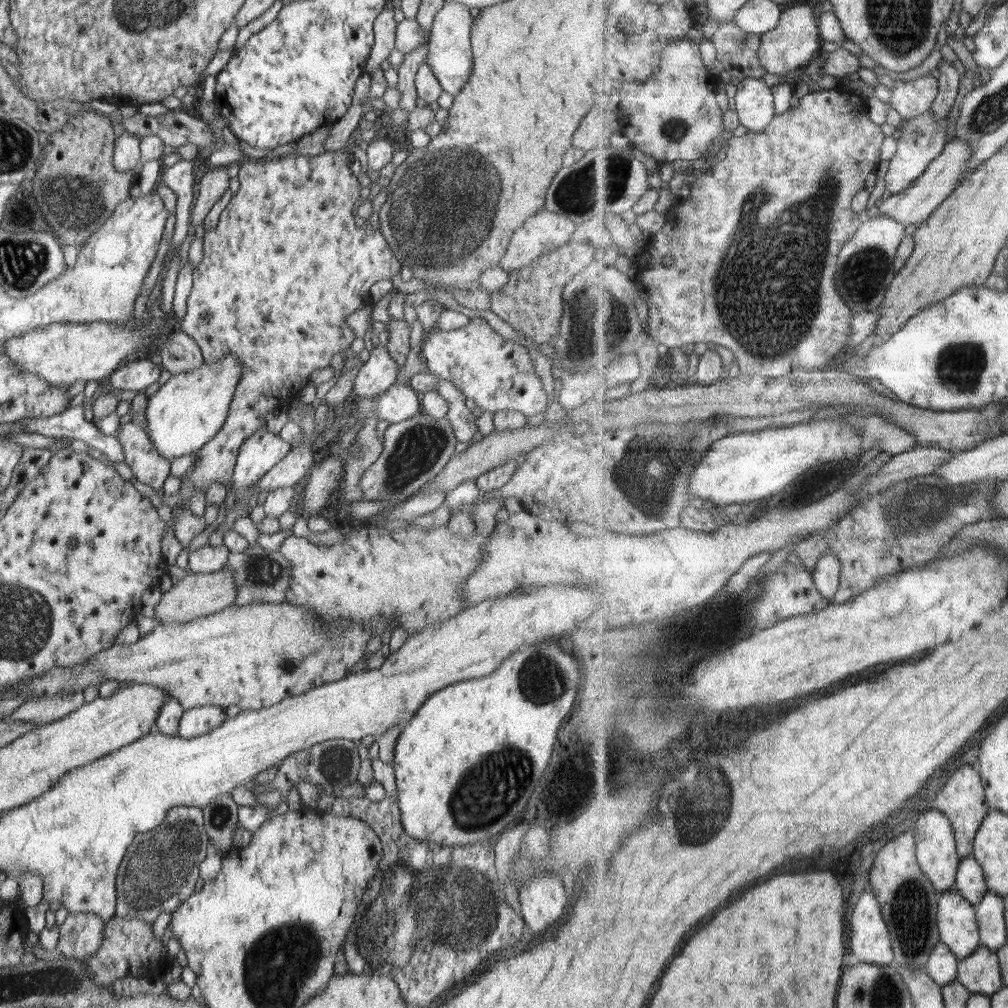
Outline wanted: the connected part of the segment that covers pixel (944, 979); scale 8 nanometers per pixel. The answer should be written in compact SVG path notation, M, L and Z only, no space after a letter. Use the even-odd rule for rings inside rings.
M942 940L934 949L927 970L945 986L959 980L960 965L961 958Z

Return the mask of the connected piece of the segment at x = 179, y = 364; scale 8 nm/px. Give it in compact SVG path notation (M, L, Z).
M182 331L169 333L169 337L165 337L156 347L164 368L172 375L196 370L205 362L198 343Z

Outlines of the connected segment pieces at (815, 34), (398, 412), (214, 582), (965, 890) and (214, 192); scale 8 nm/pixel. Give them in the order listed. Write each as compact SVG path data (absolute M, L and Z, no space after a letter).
M802 4L802 6L796 5L796 8L788 10L780 26L763 35L763 45L759 53L770 73L786 75L792 70L795 71L818 62L819 54L823 51L823 44L824 38L814 8L808 4Z
M398 384L394 390L372 398L377 400L375 417L390 424L408 420L423 412L420 397L410 384Z
M227 567L216 572L188 572L187 575L178 580L172 588L162 593L161 599L154 608L155 618L162 623L186 623L200 616L214 614L234 603L237 588L234 584L233 572Z
M974 856L963 860L958 873L956 891L962 892L975 905L991 891L985 868Z
M227 166L223 168L214 168L213 171L208 171L204 174L200 181L199 195L194 201L191 209L191 225L196 229L200 224L203 224L204 218L210 209L229 188Z

